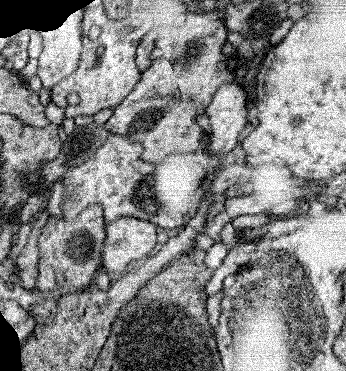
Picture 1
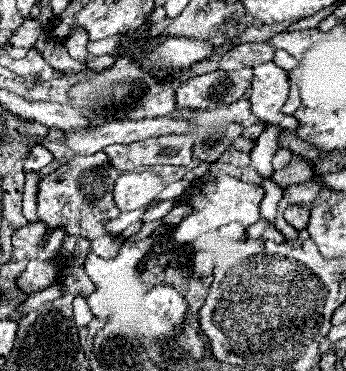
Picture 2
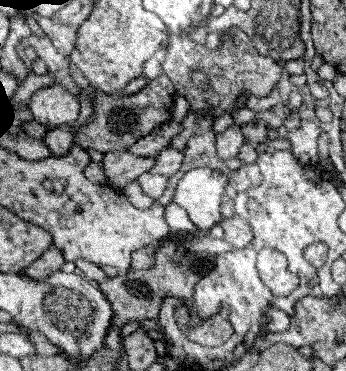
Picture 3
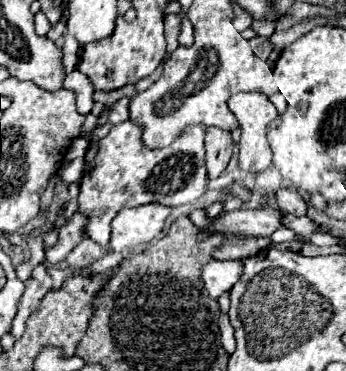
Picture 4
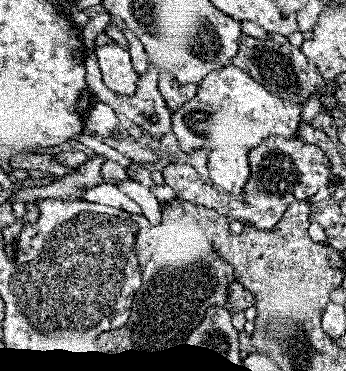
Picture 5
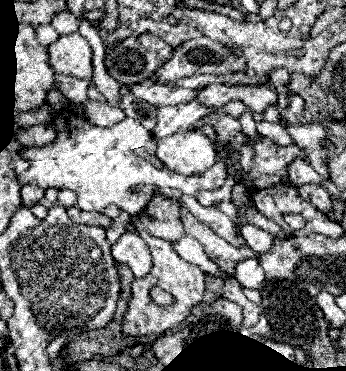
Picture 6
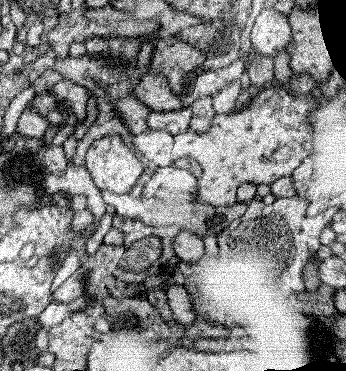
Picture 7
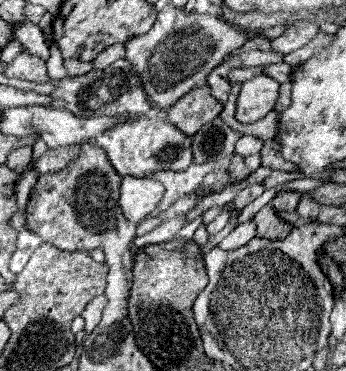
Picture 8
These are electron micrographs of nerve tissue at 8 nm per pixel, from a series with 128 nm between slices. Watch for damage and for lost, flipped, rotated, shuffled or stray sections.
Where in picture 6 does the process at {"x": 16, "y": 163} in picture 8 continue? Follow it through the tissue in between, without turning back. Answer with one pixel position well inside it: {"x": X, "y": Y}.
{"x": 295, "y": 104}

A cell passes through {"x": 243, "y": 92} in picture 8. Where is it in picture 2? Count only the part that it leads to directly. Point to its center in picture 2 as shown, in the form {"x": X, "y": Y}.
{"x": 271, "y": 88}

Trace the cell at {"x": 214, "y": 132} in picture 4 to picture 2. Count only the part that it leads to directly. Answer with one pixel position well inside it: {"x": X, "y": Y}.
{"x": 220, "y": 89}

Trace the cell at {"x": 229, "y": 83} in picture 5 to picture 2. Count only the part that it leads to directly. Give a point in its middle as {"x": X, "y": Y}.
{"x": 173, "y": 150}

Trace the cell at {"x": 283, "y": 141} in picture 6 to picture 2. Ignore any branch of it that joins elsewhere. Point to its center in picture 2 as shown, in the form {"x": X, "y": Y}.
{"x": 30, "y": 196}

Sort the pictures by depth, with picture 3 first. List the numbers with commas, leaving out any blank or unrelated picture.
3, 7, 6, 2, 8, 5, 1, 4

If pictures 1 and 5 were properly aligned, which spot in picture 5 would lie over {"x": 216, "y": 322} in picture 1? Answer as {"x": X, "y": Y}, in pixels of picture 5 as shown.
{"x": 137, "y": 262}

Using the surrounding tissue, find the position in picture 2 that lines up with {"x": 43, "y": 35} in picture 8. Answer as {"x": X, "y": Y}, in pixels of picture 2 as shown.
{"x": 31, "y": 40}

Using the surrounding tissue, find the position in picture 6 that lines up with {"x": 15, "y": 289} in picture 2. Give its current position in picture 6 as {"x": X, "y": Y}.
{"x": 322, "y": 260}

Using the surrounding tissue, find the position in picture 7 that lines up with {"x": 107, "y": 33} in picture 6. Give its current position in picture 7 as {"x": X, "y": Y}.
{"x": 233, "y": 14}

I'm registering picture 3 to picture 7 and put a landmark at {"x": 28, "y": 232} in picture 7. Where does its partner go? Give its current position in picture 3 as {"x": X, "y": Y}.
{"x": 311, "y": 264}

